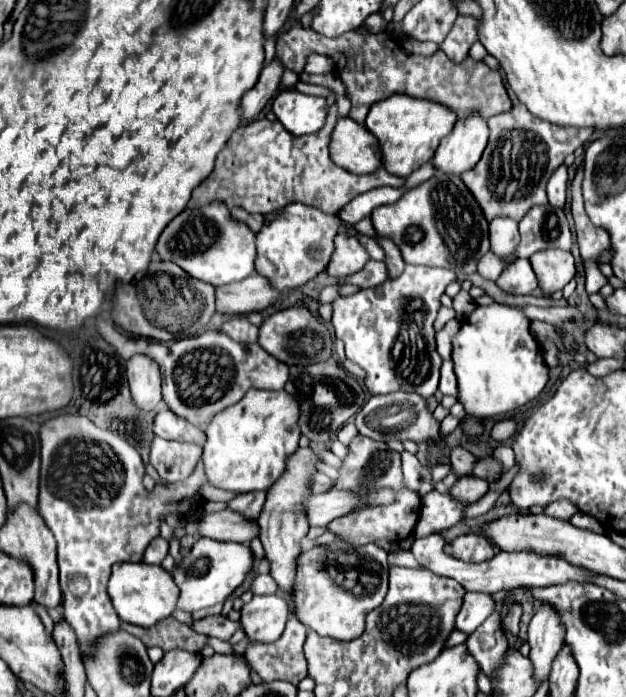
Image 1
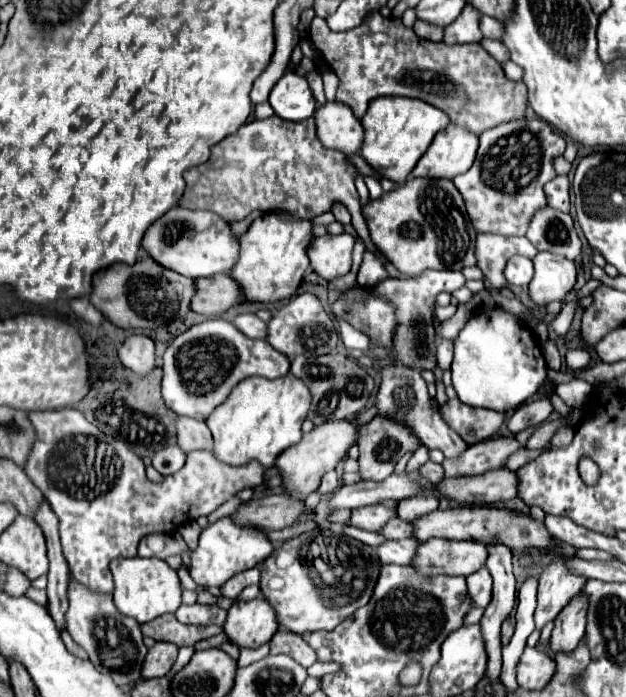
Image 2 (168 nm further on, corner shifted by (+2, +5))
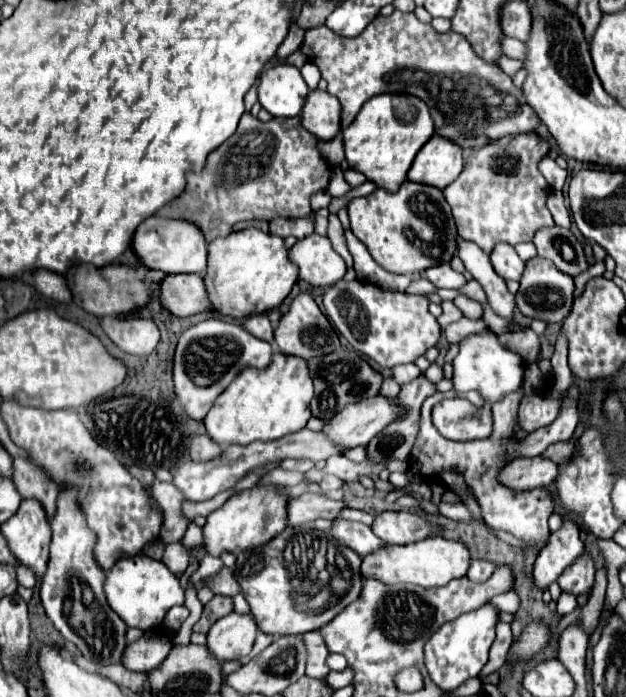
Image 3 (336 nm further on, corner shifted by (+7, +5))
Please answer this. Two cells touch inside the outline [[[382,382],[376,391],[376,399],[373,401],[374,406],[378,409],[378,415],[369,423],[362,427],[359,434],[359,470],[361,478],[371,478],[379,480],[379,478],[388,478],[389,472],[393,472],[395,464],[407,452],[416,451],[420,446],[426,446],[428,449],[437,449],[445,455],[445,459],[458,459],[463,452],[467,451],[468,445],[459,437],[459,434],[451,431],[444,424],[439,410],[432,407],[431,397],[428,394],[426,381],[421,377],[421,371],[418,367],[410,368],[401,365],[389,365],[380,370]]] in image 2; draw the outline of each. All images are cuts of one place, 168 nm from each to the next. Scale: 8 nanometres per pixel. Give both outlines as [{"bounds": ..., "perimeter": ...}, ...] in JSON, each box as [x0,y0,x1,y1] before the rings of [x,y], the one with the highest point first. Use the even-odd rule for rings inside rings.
[{"bounds":[373,365,468,459],"perimeter":[[[389,365],[380,370],[380,373],[382,382],[375,393],[376,399],[373,401],[374,406],[378,409],[378,415],[386,414],[388,417],[395,417],[406,426],[412,427],[423,446],[443,452],[445,459],[458,459],[463,452],[467,451],[468,445],[465,441],[444,424],[439,410],[432,407],[431,397],[427,391],[428,384],[421,377],[418,367]]]},{"bounds":[358,415,422,480],"perimeter":[[[377,415],[369,423],[362,427],[358,440],[359,446],[359,470],[361,478],[371,478],[379,480],[379,478],[388,478],[389,472],[393,472],[395,464],[407,452],[416,451],[422,446],[418,435],[414,433],[412,427],[406,426],[401,421],[396,420],[395,417],[388,417],[388,415]]]}]

